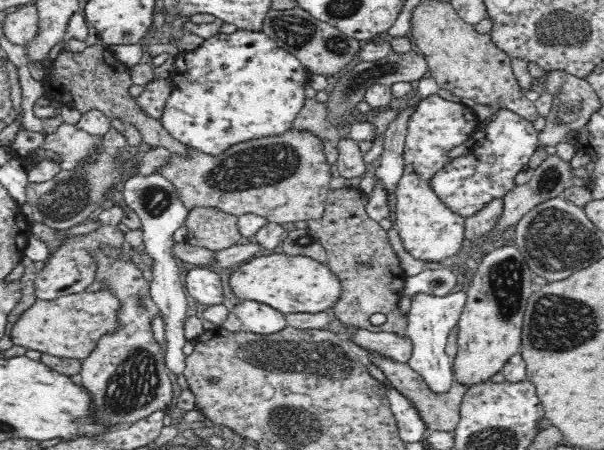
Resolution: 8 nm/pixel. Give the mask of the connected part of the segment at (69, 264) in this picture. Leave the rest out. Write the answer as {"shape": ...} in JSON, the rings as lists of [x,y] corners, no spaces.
{"shape":[[[103,224],[96,231],[67,238],[65,243],[46,261],[46,264],[39,265],[38,275],[34,283],[34,294],[36,299],[51,301],[64,295],[83,292],[96,275],[95,258],[89,254],[91,249],[97,247],[107,247],[109,249],[127,249],[127,244],[123,239],[124,233],[117,225]]]}

